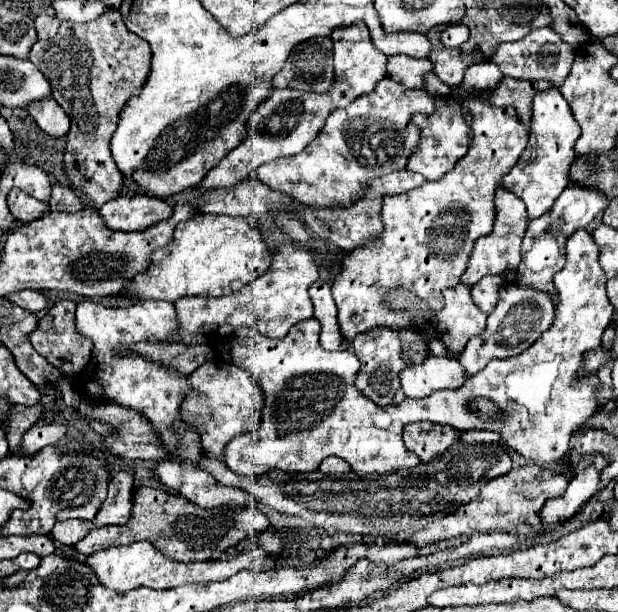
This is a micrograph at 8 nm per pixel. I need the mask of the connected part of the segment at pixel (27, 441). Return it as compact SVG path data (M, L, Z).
M34 425L34 429L26 431L22 439L22 449L26 453L36 453L46 445L54 445L58 439L62 439L66 433L66 427L62 425Z

